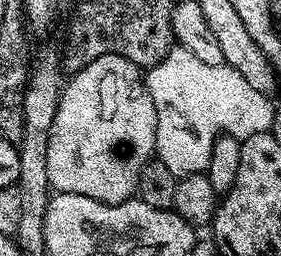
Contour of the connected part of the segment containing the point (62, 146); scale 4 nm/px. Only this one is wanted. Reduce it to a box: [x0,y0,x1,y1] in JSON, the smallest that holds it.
[48,54,156,204]

